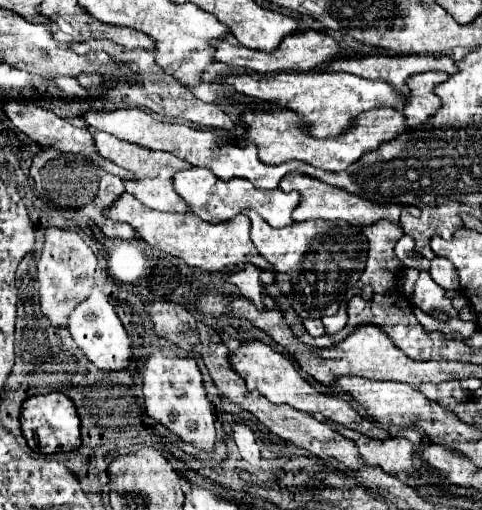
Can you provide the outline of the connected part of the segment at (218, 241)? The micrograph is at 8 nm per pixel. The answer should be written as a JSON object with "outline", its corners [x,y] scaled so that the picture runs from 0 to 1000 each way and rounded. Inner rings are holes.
{"outline":[[[255,378],[222,414],[218,422],[234,433],[247,437],[268,437],[276,449],[288,453],[293,469],[301,469],[313,484],[334,488],[351,500],[376,504],[388,520],[413,524],[429,535],[454,535],[467,527],[483,527],[496,516],[521,516],[537,527],[566,531],[566,520],[554,516],[554,508],[533,496],[521,465],[517,465],[517,429],[500,418],[488,422],[483,429],[467,437],[429,437],[405,418],[338,418],[338,414],[317,414],[288,398],[276,382]]]}

